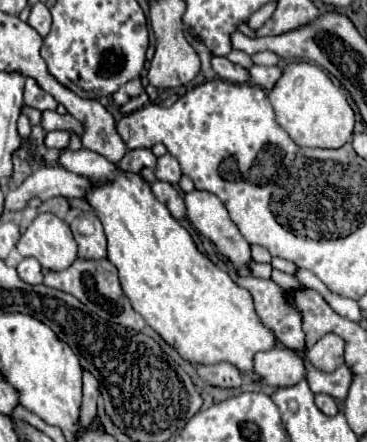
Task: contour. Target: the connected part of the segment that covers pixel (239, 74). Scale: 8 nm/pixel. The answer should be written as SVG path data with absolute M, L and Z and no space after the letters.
M211 56L211 68L219 74L219 78L227 80L227 82L249 82L249 76L247 76L247 70L239 64L233 64L229 62L227 58L223 56Z

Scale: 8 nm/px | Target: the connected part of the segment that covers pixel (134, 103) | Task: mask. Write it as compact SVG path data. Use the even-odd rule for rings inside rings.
M143 92L140 96L131 99L125 105L120 106L120 110L124 114L131 113L141 107L143 107L146 102L148 102L149 96Z

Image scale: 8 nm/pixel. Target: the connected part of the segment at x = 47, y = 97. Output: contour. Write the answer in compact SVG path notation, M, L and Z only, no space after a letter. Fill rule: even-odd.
M27 78L27 82L25 82L23 100L27 106L37 108L37 110L55 110L57 108L57 100L51 94L47 94L33 78Z

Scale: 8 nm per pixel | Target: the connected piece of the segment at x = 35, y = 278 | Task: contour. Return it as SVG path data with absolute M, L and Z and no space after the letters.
M23 258L17 266L17 272L19 272L21 280L27 284L41 284L43 282L41 264L35 258Z

